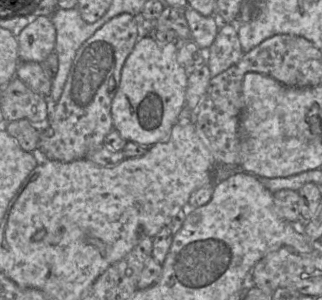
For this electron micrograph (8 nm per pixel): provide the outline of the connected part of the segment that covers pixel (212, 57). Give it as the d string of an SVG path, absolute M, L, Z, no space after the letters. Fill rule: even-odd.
M227 23L222 26L211 46L207 49L207 66L212 77L238 63L244 52L238 37L237 26Z

